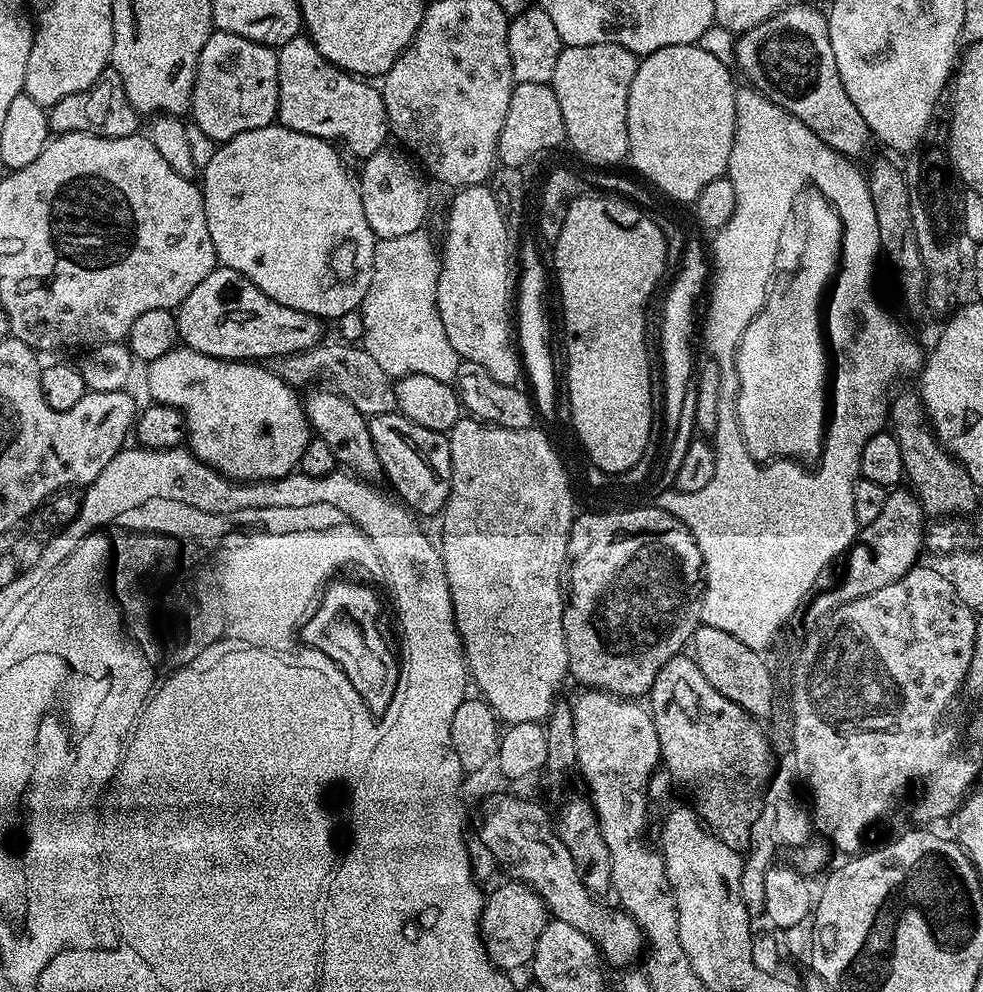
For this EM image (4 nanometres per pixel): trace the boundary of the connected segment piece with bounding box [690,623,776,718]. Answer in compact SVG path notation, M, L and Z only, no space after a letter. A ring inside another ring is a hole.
M701 623L690 641L690 655L698 670L702 670L706 682L710 682L718 694L730 698L730 702L742 706L742 710L754 718L771 714L776 704L776 684L772 681L772 672L761 653L738 642L734 634L726 634L726 630Z

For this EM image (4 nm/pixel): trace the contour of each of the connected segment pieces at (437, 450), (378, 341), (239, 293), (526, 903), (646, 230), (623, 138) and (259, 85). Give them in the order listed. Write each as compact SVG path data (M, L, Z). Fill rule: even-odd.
M399 411L387 412L369 419L368 429L378 454L383 479L392 483L397 497L416 513L417 517L439 517L444 511L452 485L450 442L443 432L435 432L408 420Z
M423 229L398 238L379 239L375 246L371 280L366 296L358 309L362 320L361 345L374 362L388 376L401 378L411 374L426 374L436 380L449 383L456 376L460 357L443 329L441 315L437 310L437 278L440 273L439 255Z
M218 266L175 309L176 325L183 347L193 348L207 356L213 356L219 360L243 360L245 362L264 362L270 356L289 356L295 352L305 352L315 348L321 343L325 325L319 316L312 316L308 312L290 310L290 306L282 306L282 302L274 302L254 282L250 282L238 270L230 270L223 266Z
M517 882L505 883L498 885L492 893L490 891L487 893L484 909L480 915L480 936L483 938L484 949L487 950L487 956L492 964L501 971L514 972L531 963L534 950L537 949L538 938L549 922L550 913L543 899L528 885Z
M596 194L600 196L577 195L575 200L570 202L566 210L566 222L562 222L562 230L554 243L552 252L552 264L556 267L556 284L560 287L560 308L564 311L564 348L568 351L568 387L566 393L570 406L570 426L576 431L584 452L589 456L590 464L601 468L605 474L625 474L639 459L646 450L646 444L653 439L652 428L652 398L650 370L652 364L648 361L648 339L644 333L646 326L646 306L649 298L657 291L656 283L664 276L664 271L669 267L666 262L666 238L664 229L659 223L655 224L646 213L643 207L637 206L631 199L621 198L616 194Z
M617 44L565 46L558 54L551 86L562 106L567 147L572 147L590 166L620 164L628 160L626 106L630 82L634 82L638 57Z
M219 30L202 46L198 58L196 81L192 87L191 119L202 128L203 133L217 142L234 138L238 134L246 134L246 130L258 130L262 126L276 120L278 110L278 62L276 52L264 44L250 42L238 34L230 34Z

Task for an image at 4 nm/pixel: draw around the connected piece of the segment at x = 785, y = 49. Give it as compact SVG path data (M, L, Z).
M792 4L780 9L776 15L754 26L748 32L739 33L735 37L735 67L745 76L747 83L761 92L770 102L782 106L790 114L798 117L803 124L810 126L826 146L835 152L841 152L849 158L860 158L868 148L870 141L869 128L850 97L843 89L842 78L839 77L838 65L834 58L834 49L830 46L830 30L828 17L816 8L807 8L804 4Z

